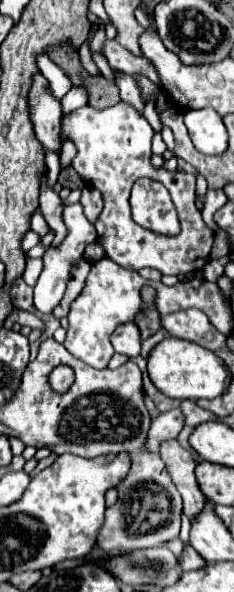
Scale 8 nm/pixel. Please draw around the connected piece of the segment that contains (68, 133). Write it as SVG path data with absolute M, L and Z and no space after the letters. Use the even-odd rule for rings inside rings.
M121 101L109 109L93 109L91 105L79 107L63 117L61 143L73 141L77 155L71 161L73 169L91 187L103 195L103 211L95 223L97 239L105 247L109 259L125 269L139 271L143 267L159 269L163 275L185 275L187 271L201 269L209 261L213 231L203 223L201 211L195 205L195 175L183 171L167 171L151 165L151 139L155 131L143 115L139 115L129 103ZM141 178L159 181L169 189L179 213L181 231L177 235L161 235L137 225L131 217L129 193L131 185Z

